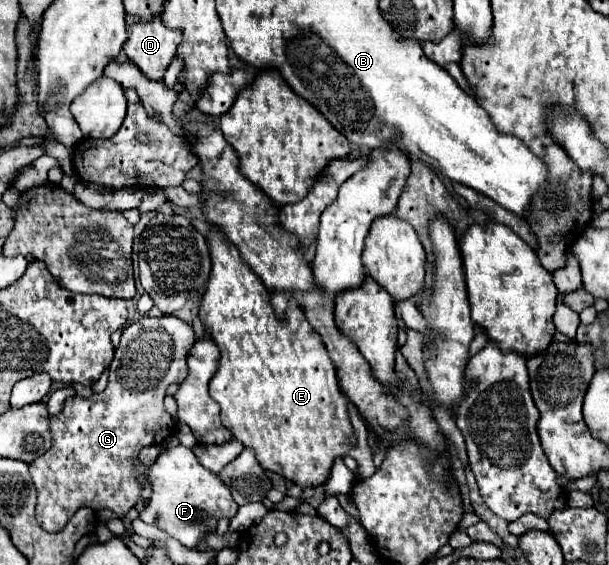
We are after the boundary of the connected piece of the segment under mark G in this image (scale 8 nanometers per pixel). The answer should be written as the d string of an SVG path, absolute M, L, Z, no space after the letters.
M177 317L161 319L141 319L131 323L121 337L115 357L109 365L109 383L103 393L95 393L89 399L79 395L65 399L61 413L49 419L51 427L51 449L29 463L31 479L37 487L37 521L45 531L61 531L69 517L79 507L91 507L95 511L111 509L123 517L137 501L141 501L141 485L137 479L137 455L149 445L163 443L175 433L175 419L165 411L163 397L171 383L181 383L187 377L187 355L193 343L197 341L189 323L183 323Z

